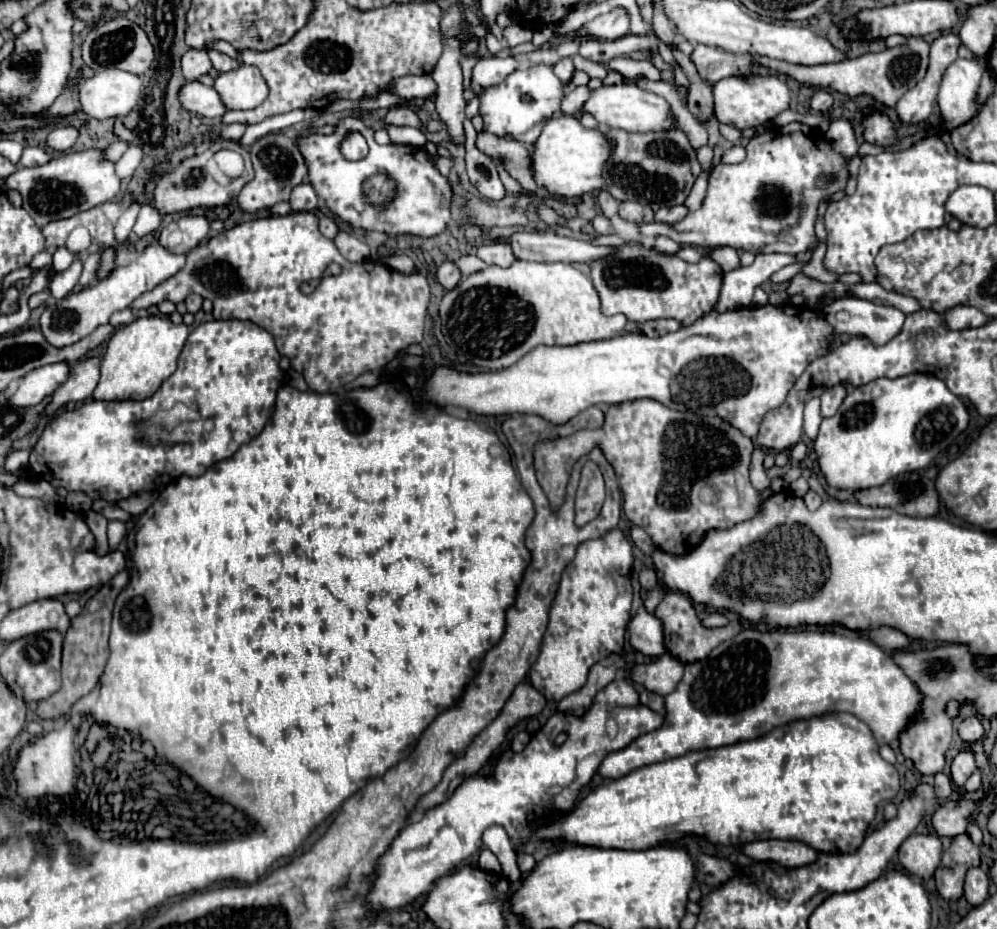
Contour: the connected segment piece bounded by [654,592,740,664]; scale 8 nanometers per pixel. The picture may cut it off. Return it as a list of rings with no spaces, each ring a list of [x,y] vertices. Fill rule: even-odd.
[[[668,592],[668,594],[664,596],[664,600],[658,604],[658,608],[656,608],[654,614],[656,614],[656,616],[662,620],[662,624],[664,624],[664,642],[666,642],[668,652],[670,652],[674,658],[678,658],[680,662],[684,662],[684,664],[690,664],[690,662],[694,662],[694,660],[706,658],[718,644],[722,644],[722,642],[734,638],[734,636],[740,632],[740,624],[738,624],[736,620],[730,622],[726,628],[712,628],[712,630],[702,628],[698,616],[694,616],[694,606],[692,606],[692,602],[690,602],[684,594],[680,594],[680,592]]]

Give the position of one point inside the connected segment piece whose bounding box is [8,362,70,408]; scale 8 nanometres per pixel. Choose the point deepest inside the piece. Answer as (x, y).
(35, 386)

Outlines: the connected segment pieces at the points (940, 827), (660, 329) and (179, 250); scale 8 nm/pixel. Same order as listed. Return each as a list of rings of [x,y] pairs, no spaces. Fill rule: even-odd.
[[[972,800],[944,802],[932,814],[932,826],[934,826],[938,836],[954,838],[954,836],[966,832],[968,816],[972,816],[972,812],[974,812],[974,802]]]
[[[672,318],[670,320],[648,320],[648,322],[640,324],[640,332],[646,336],[662,336],[668,332],[676,332],[678,328],[680,328],[680,324],[674,322]]]
[[[180,216],[172,220],[160,232],[160,244],[166,246],[172,254],[184,254],[194,250],[210,232],[210,224],[206,216]]]

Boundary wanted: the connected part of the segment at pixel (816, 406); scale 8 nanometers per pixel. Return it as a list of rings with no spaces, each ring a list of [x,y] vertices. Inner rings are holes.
[[[812,398],[808,404],[806,404],[806,410],[804,410],[804,434],[814,440],[818,436],[818,430],[820,430],[820,398]]]

